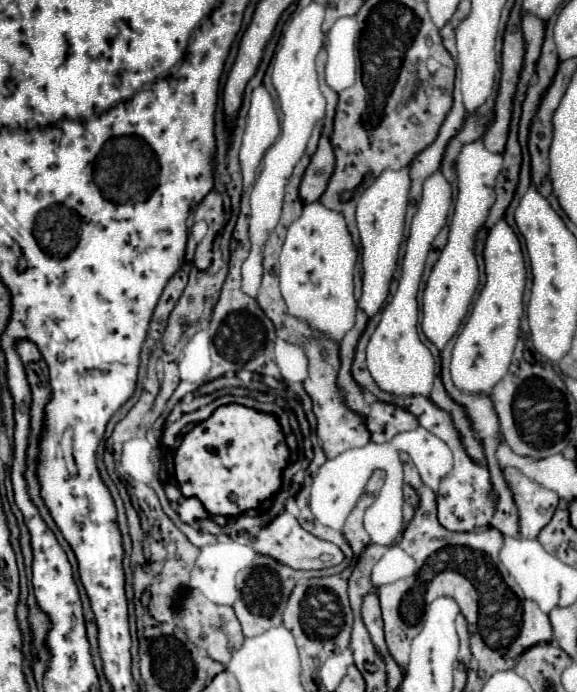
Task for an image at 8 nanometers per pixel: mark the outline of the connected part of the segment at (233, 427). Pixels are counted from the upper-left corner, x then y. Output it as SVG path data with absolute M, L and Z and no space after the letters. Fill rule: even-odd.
M240 404L220 406L204 422L198 422L182 440L174 454L174 472L178 486L184 496L194 496L202 502L208 514L220 516L240 516L242 512L256 508L262 500L270 498L280 488L282 470L288 464L290 450L286 446L284 434L278 420L272 414L264 414Z

